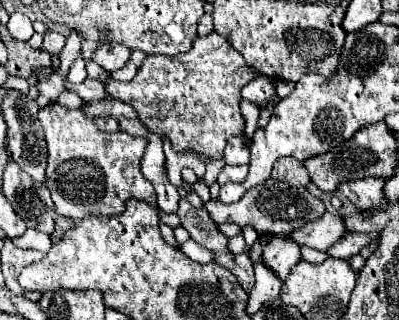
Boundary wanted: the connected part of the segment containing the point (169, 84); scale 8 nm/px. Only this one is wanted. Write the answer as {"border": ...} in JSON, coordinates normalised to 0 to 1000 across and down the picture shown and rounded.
{"border":[[[526,103],[516,116],[496,116],[471,166],[456,166],[441,178],[371,172],[361,184],[356,209],[346,216],[341,241],[321,259],[286,253],[281,241],[271,241],[266,284],[286,309],[331,328],[336,347],[346,353],[351,378],[381,416],[396,416],[396,422],[411,422],[426,434],[436,472],[481,466],[486,478],[516,484],[526,497],[556,497],[566,441],[576,428],[612,416],[612,372],[607,372],[602,341],[596,341],[596,316],[607,309],[602,278],[637,241],[642,241],[642,222],[627,216],[617,203],[617,191],[607,184],[607,172],[571,141],[571,122],[551,116],[546,103]]]}

